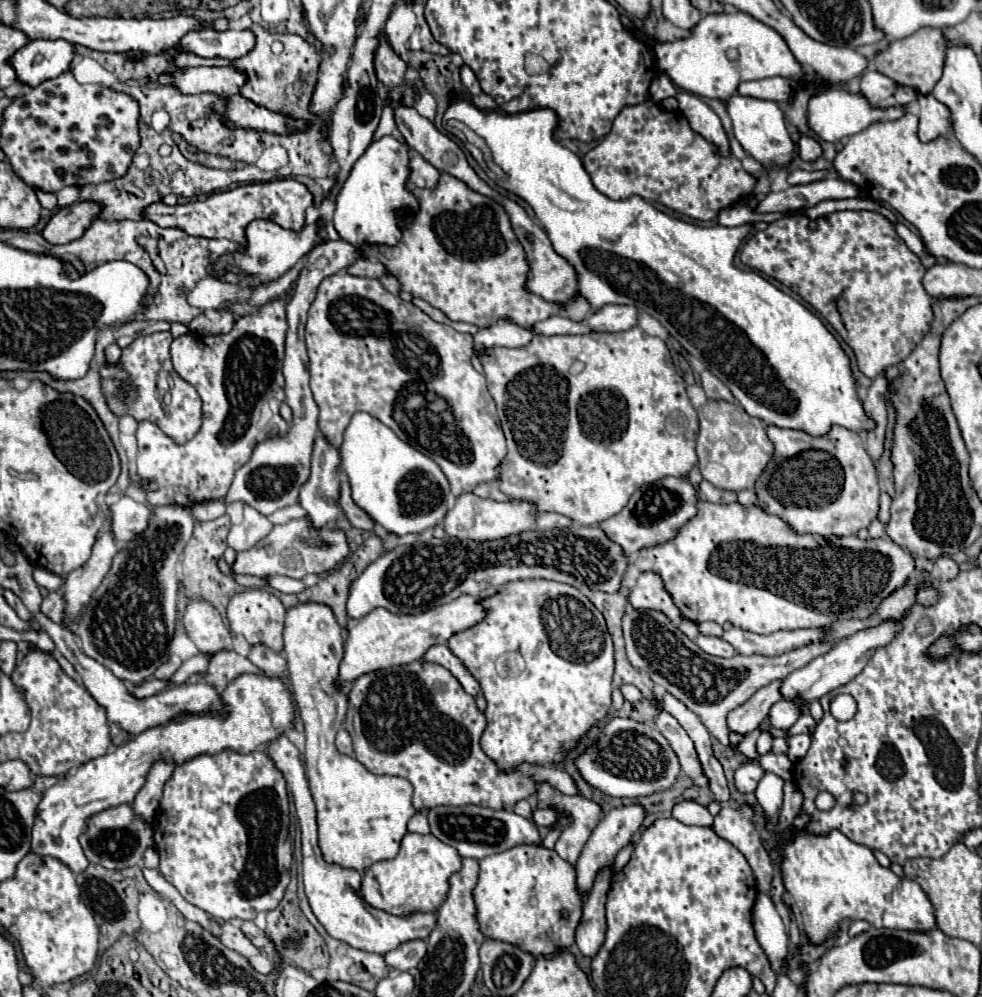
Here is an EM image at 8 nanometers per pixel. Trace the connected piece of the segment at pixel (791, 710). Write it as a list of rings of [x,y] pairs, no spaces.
[[[779,701],[769,711],[769,721],[771,721],[771,727],[775,727],[775,729],[791,729],[791,725],[795,725],[797,719],[799,719],[797,701],[793,701],[793,703]]]

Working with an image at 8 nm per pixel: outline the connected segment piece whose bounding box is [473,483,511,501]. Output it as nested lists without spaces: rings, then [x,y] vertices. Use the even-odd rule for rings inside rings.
[[[483,483],[481,487],[477,487],[473,493],[477,497],[483,497],[483,499],[493,499],[493,501],[511,501],[509,497],[505,497],[499,489],[497,483]]]

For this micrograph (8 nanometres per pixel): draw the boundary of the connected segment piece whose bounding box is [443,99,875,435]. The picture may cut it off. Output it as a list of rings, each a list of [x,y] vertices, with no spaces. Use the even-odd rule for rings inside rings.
[[[453,99],[443,115],[443,127],[465,143],[489,179],[533,207],[555,251],[575,269],[579,293],[591,303],[593,309],[609,303],[621,303],[633,305],[641,313],[649,313],[669,331],[675,341],[679,341],[689,353],[701,359],[701,363],[729,387],[735,401],[739,401],[739,405],[749,415],[759,417],[769,425],[801,429],[809,435],[825,435],[831,425],[841,425],[853,431],[869,431],[875,427],[855,395],[849,357],[821,323],[821,319],[799,301],[765,281],[761,275],[753,271],[739,271],[733,265],[739,241],[745,239],[751,225],[733,229],[723,225],[699,227],[657,211],[651,203],[637,195],[625,201],[613,201],[601,195],[593,187],[589,173],[581,165],[581,159],[573,151],[553,141],[551,133],[557,127],[557,117],[549,109],[507,115],[481,111],[469,101]],[[449,121],[459,121],[477,133],[487,143],[491,161],[509,173],[509,181],[497,181],[495,173],[489,169],[483,157],[483,151],[469,143],[465,133],[449,125]]]

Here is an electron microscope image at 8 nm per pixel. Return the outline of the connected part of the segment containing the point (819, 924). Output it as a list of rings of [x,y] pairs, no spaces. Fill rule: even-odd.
[[[767,771],[755,789],[755,797],[767,819],[765,829],[769,841],[765,841],[765,847],[771,861],[781,871],[785,891],[789,893],[787,901],[797,913],[811,943],[823,943],[825,939],[835,937],[843,921],[855,919],[867,919],[877,929],[929,931],[935,927],[933,907],[923,889],[915,881],[899,877],[889,867],[879,865],[869,847],[847,839],[839,829],[811,833],[789,825],[777,833],[779,811],[783,805],[783,779],[779,775]]]

